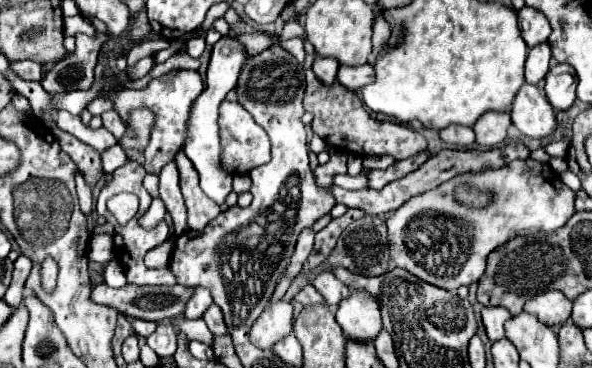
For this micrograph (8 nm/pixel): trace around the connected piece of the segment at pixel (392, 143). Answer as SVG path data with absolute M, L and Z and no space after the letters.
M306 70L304 108L306 108L306 112L314 114L314 120L312 120L314 134L318 134L328 146L344 150L344 152L352 152L358 156L390 154L396 160L404 160L404 158L416 156L420 152L426 152L426 148L428 148L428 142L422 134L414 132L408 126L372 120L362 104L362 100L358 100L358 96L354 92L344 88L340 82L334 82L332 86L322 84L312 70Z

